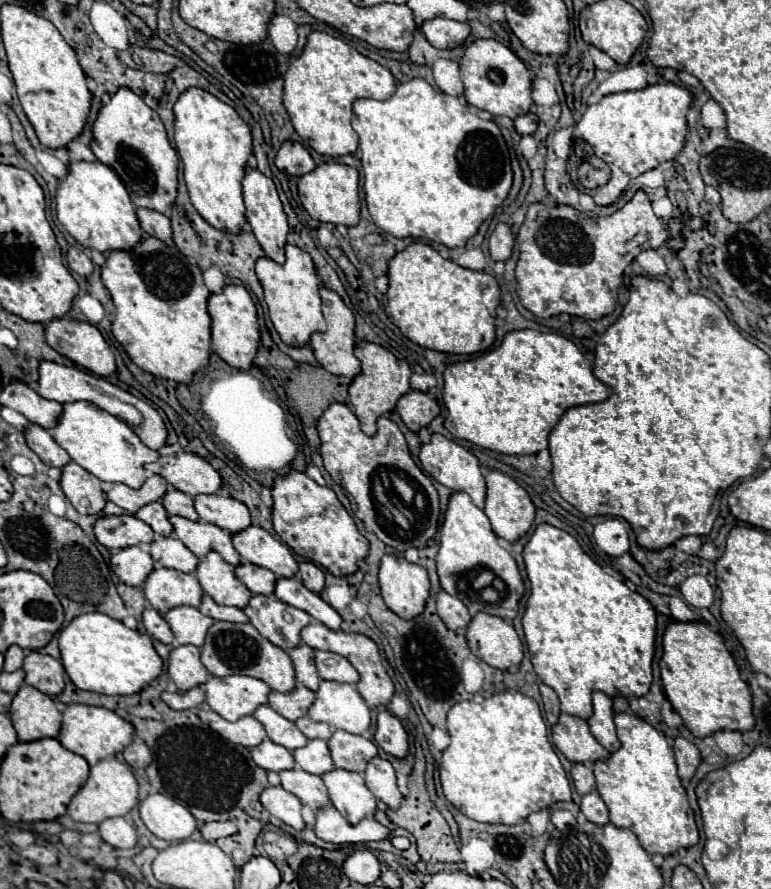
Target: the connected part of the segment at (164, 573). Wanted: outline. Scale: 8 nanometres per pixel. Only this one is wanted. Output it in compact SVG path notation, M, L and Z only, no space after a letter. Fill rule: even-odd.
M156 567L144 583L144 595L160 615L180 605L198 607L202 593L194 573L180 573L166 567Z

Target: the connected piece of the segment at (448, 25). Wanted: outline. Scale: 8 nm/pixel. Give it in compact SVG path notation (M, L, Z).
M436 17L436 19L426 21L422 25L422 33L426 35L426 39L432 47L454 49L468 39L470 27L468 27L468 23L452 21L452 19L446 19L446 17Z

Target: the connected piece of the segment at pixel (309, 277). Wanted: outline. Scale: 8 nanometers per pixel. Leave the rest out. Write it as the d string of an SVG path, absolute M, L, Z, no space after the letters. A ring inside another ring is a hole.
M286 245L286 263L278 265L268 257L260 257L256 261L256 275L264 289L264 301L268 305L268 313L274 329L280 339L292 347L304 347L310 341L310 335L316 331L326 331L326 321L320 311L320 295L318 295L318 277L314 275L314 263L306 251L296 245Z

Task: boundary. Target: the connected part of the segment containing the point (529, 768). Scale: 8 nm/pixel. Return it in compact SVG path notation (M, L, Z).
M502 691L498 695L492 695L488 699L482 699L480 703L476 701L460 701L456 703L450 711L448 711L448 733L450 733L450 745L448 749L442 753L442 761L440 761L440 783L444 789L444 797L462 813L466 813L470 819L474 821L482 821L482 823L502 823L502 825L516 825L518 821L526 819L530 813L534 811L542 811L548 809L550 805L558 803L558 801L570 801L572 789L570 789L570 781L566 777L566 771L554 751L554 747L548 741L548 729L544 725L544 719L540 715L540 707L532 697L526 697L518 691Z

